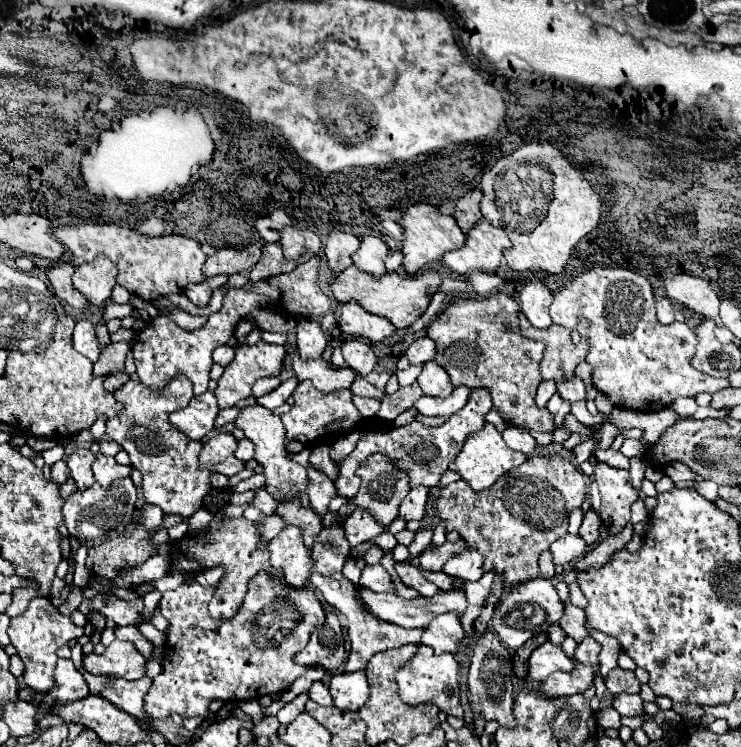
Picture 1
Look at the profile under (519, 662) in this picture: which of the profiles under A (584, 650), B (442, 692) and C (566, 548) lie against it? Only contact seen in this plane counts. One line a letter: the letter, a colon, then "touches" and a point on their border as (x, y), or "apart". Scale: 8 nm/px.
A: apart
B: apart
C: apart

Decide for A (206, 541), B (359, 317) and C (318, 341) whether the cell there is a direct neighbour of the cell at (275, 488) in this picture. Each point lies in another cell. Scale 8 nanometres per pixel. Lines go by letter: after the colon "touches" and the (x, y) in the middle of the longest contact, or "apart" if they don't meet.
A: apart
B: apart
C: apart

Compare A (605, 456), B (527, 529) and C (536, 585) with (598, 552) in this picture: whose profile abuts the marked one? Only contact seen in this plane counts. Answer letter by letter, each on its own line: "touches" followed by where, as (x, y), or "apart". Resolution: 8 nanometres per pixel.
A: apart
B: apart
C: apart

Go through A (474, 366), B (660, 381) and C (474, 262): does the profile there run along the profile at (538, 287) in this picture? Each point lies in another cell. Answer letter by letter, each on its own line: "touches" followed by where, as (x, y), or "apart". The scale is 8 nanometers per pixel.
A: touches (519, 303)
B: touches (550, 306)
C: apart

